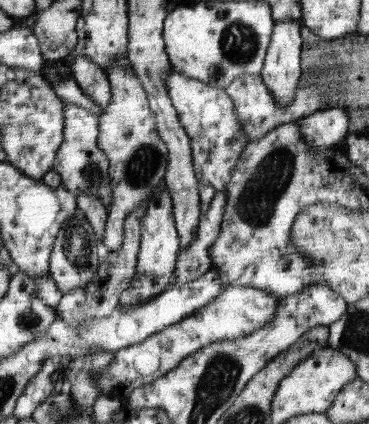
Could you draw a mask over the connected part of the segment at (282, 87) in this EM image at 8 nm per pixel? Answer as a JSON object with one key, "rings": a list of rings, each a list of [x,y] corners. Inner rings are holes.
{"rings":[[[274,22],[275,28],[272,32],[271,46],[267,51],[267,58],[264,60],[264,68],[261,78],[263,83],[268,86],[272,96],[276,98],[276,104],[280,108],[286,108],[294,98],[302,75],[305,72],[302,66],[303,56],[303,37],[300,32],[300,22]]]}

